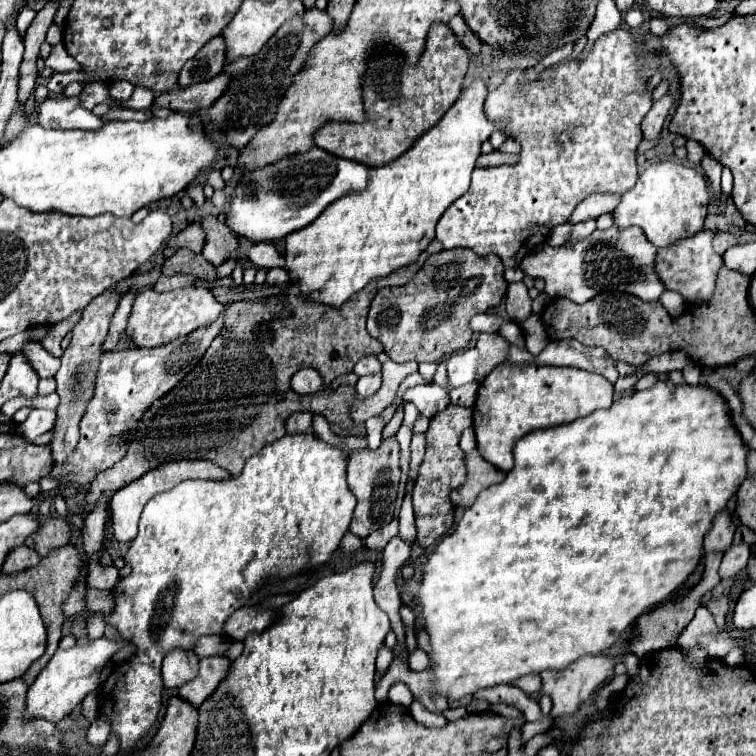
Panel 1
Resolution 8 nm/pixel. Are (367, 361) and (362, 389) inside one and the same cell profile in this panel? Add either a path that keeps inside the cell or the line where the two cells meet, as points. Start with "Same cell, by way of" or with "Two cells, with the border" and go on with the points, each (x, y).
Two cells, with the border (360, 377), (370, 375), (376, 372), (381, 372)

